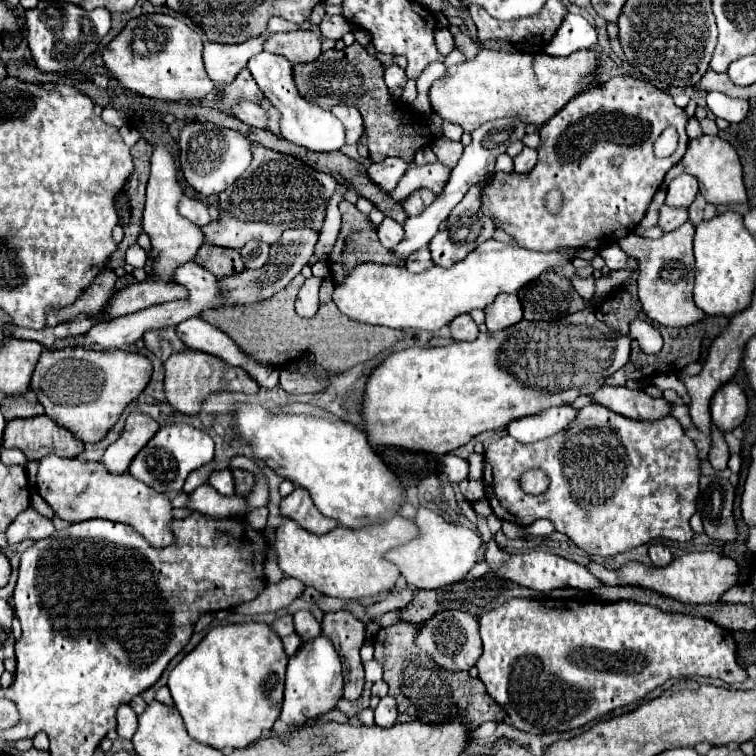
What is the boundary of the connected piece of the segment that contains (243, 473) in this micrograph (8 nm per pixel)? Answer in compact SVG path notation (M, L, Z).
M233 470L233 476L235 476L235 494L247 498L255 486L255 476L247 470Z

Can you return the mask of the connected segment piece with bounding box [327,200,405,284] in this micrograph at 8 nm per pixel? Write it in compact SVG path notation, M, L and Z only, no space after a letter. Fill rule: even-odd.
M343 200L343 202L341 202L341 216L343 216L341 232L339 232L339 238L337 238L337 242L335 242L333 252L331 252L329 258L327 258L335 284L341 284L341 282L343 282L343 276L345 276L349 270L353 270L355 266L363 264L363 262L377 262L377 264L403 266L405 260L403 260L403 258L399 260L391 250L387 250L387 248L381 246L381 242L377 240L377 226L373 226L373 222L369 220L369 216L365 216L363 212L359 212L355 204Z

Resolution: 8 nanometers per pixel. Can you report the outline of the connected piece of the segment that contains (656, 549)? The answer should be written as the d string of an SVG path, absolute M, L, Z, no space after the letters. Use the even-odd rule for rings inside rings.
M653 544L649 548L649 558L655 566L667 566L673 560L669 546L663 546L663 544Z

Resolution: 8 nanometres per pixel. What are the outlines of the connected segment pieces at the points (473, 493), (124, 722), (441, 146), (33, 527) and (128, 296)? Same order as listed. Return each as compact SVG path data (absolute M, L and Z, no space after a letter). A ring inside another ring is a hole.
M469 478L459 484L459 490L463 492L463 496L465 496L469 502L473 502L473 500L477 500L477 498L483 496L483 484L481 484L481 482L473 482L473 480L469 480Z
M127 704L119 706L119 710L117 710L117 732L119 732L119 736L131 738L135 734L135 730L137 730L137 714Z
M437 138L431 142L431 150L435 152L439 162L445 162L449 168L455 168L457 160L463 154L463 146L461 142L451 142L447 138Z
M29 506L25 512L21 512L13 520L13 524L7 528L5 534L7 534L9 544L17 544L25 538L31 538L31 540L49 538L49 536L53 536L53 532L55 532L53 522Z
M161 278L145 280L145 282L131 284L129 288L117 292L113 296L113 300L109 302L105 316L107 316L107 320L111 320L117 316L125 316L125 314L149 308L153 304L183 300L187 296L189 296L187 288L173 280L161 280Z

